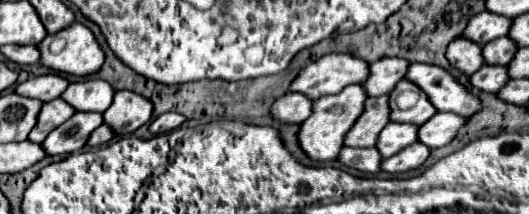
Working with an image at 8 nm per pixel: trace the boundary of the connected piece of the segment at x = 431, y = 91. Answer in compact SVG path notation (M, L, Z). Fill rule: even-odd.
M409 64L405 80L417 84L437 108L437 112L453 112L469 118L479 110L479 100L463 88L447 70L427 64Z

